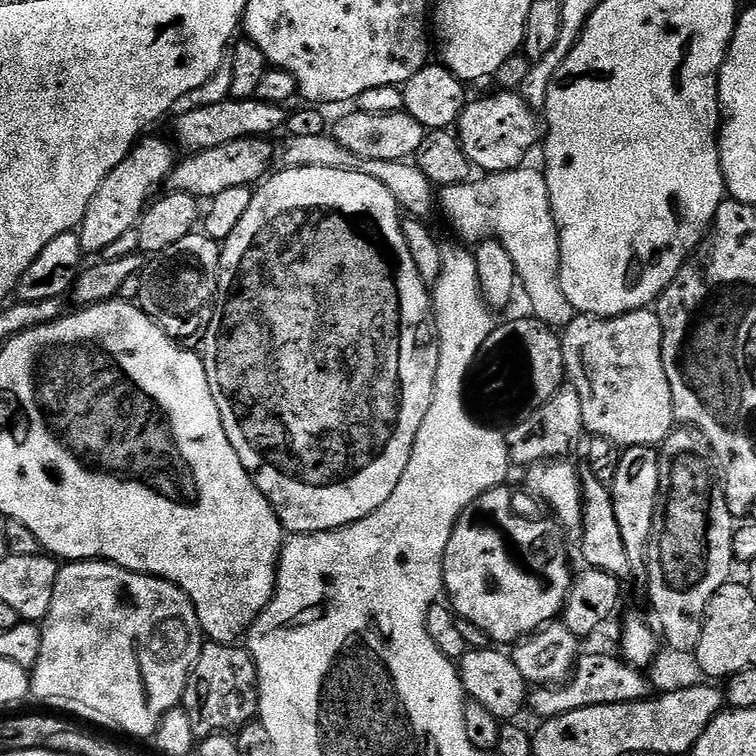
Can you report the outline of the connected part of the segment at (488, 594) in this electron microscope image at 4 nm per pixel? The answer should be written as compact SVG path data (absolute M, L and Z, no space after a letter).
M504 486L491 488L464 509L450 534L444 555L447 603L460 620L469 620L486 630L489 638L500 646L515 645L525 636L531 636L544 625L553 623L564 611L574 579L574 571L568 565L568 548L564 545L565 533L561 525L551 519L527 520L519 516L512 509L512 496L506 489Z

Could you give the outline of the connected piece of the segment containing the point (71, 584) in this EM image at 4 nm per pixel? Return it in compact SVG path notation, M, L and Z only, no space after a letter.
M77 560L68 562L61 567L58 578L54 582L54 598L50 598L50 610L42 622L42 654L38 654L38 662L30 670L31 699L41 700L48 704L73 704L116 728L121 728L128 736L155 737L162 718L170 709L177 707L183 701L184 692L188 688L188 678L192 668L198 662L200 651L204 649L206 637L200 629L198 614L190 602L190 598L176 584L168 580L160 580L157 576L146 576L142 572L131 572L119 568L116 564L109 564L107 560Z

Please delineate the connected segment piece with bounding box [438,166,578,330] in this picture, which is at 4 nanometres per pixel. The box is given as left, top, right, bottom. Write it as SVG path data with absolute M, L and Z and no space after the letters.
M521 166L509 172L493 172L485 175L484 180L473 179L467 184L450 186L439 193L438 200L444 203L444 212L452 219L454 227L460 231L464 240L479 242L489 239L490 234L506 246L510 258L514 258L516 275L522 285L522 292L528 295L528 304L532 307L531 315L541 320L548 328L562 330L570 326L570 322L578 314L570 306L566 294L562 291L560 281L560 231L556 229L556 219L550 206L550 194L546 186L546 178L539 167Z

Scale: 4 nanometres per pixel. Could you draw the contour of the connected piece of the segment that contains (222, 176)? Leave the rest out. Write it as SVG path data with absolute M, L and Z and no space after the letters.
M264 138L235 140L226 146L189 155L186 158L188 160L183 159L173 168L170 177L171 191L185 192L197 198L211 198L222 194L222 190L230 190L230 186L255 185L263 181L273 167L272 148L268 143L269 141Z

